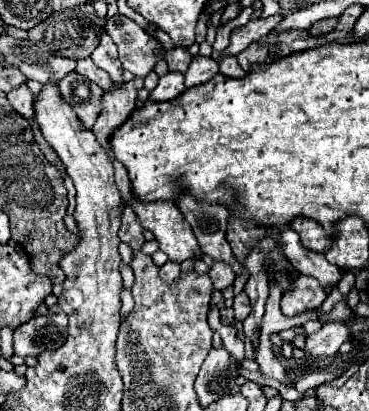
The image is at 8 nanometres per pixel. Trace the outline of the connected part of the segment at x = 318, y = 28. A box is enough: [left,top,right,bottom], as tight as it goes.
[307,17,339,35]

